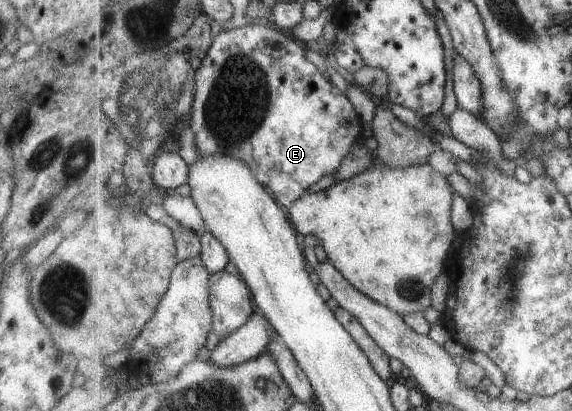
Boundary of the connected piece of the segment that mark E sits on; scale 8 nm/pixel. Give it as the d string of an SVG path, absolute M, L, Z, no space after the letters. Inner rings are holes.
M262 21L245 24L243 27L227 31L221 30L221 33L215 36L201 67L197 70L197 93L194 97L189 119L189 124L193 127L192 131L195 135L195 149L197 149L198 156L230 155L245 160L245 163L253 168L258 181L267 186L276 196L276 200L287 208L290 208L300 197L303 197L308 187L315 185L321 177L332 173L336 174L340 170L345 157L349 155L353 144L357 140L363 139L364 122L352 100L347 95L343 95L341 89L336 87L324 73L321 73L317 65L314 65L305 57L305 50L305 45L293 39L290 34L273 24L269 25Z

